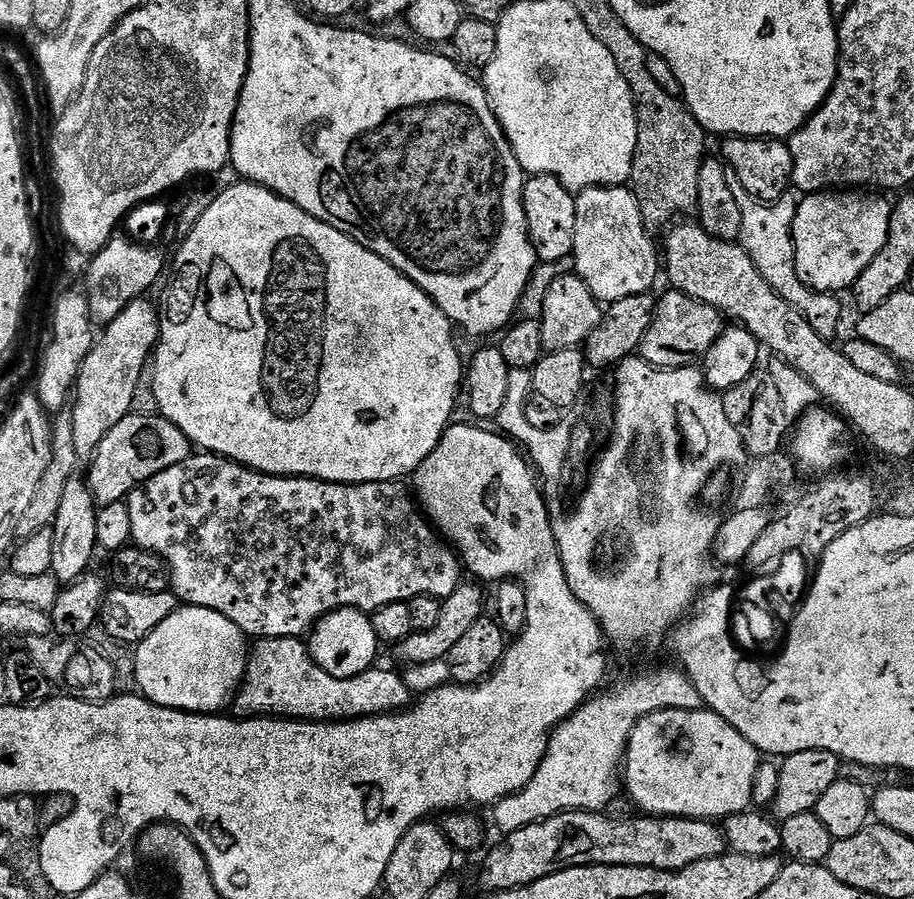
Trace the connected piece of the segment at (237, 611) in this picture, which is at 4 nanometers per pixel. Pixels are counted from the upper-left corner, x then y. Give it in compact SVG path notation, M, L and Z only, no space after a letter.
M193 454L186 458L186 462L178 466L170 466L146 483L139 484L133 492L128 493L126 503L130 510L130 530L135 547L158 554L165 560L169 572L172 573L170 588L175 592L177 601L193 608L214 610L230 618L230 622L241 628L248 638L269 636L300 638L321 618L334 610L356 608L359 612L371 614L382 606L390 606L394 602L407 602L413 600L415 596L446 598L454 594L456 587L462 583L461 557L441 539L437 529L429 523L425 513L418 507L413 493L411 491L408 493L404 486L403 483L394 480L369 484L331 484L325 480L311 480L308 476L268 476L264 472L255 472L254 469L228 460L224 456Z

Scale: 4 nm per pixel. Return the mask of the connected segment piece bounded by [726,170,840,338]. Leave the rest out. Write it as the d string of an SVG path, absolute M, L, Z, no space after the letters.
M730 170L726 172L726 186L730 188L731 194L734 194L734 199L738 202L742 214L741 232L738 237L740 247L746 250L746 254L750 254L762 278L770 282L773 290L780 293L787 304L804 315L806 322L814 326L818 335L832 338L832 335L840 328L840 304L836 301L839 299L827 292L815 292L813 288L808 288L801 282L796 269L792 227L798 203L797 197L789 194L781 200L775 200L772 204L763 204L761 200L754 199L750 194L746 194L746 190L742 190L742 182L738 182L738 178Z

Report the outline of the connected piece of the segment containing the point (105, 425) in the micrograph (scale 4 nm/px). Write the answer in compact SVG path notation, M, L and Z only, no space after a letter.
M141 298L130 302L118 318L114 318L109 324L103 325L101 334L93 343L90 354L82 366L80 376L76 380L74 389L74 403L71 405L74 414L74 447L78 450L80 462L91 461L96 455L98 446L122 418L126 418L133 411L132 403L136 400L136 391L140 388L140 379L144 376L144 367L149 367L150 357L153 355L156 343L160 341L160 313L157 305L152 305L148 298Z

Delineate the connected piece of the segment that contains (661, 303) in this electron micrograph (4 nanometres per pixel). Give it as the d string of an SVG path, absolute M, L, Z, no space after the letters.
M668 290L657 299L650 330L642 338L638 355L652 368L686 368L705 356L725 327L725 317L714 306L698 302L684 292Z

